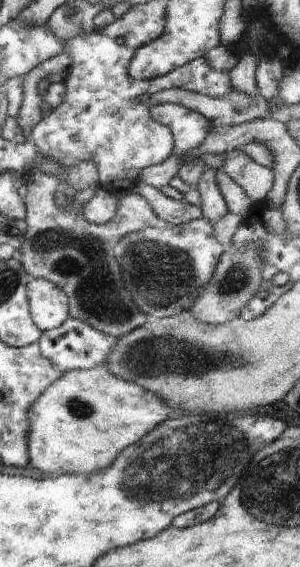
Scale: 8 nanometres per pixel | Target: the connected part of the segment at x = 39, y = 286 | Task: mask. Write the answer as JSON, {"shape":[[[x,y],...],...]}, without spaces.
{"shape":[[[29,278],[26,294],[31,319],[42,332],[57,329],[70,316],[66,293],[49,280]]]}

